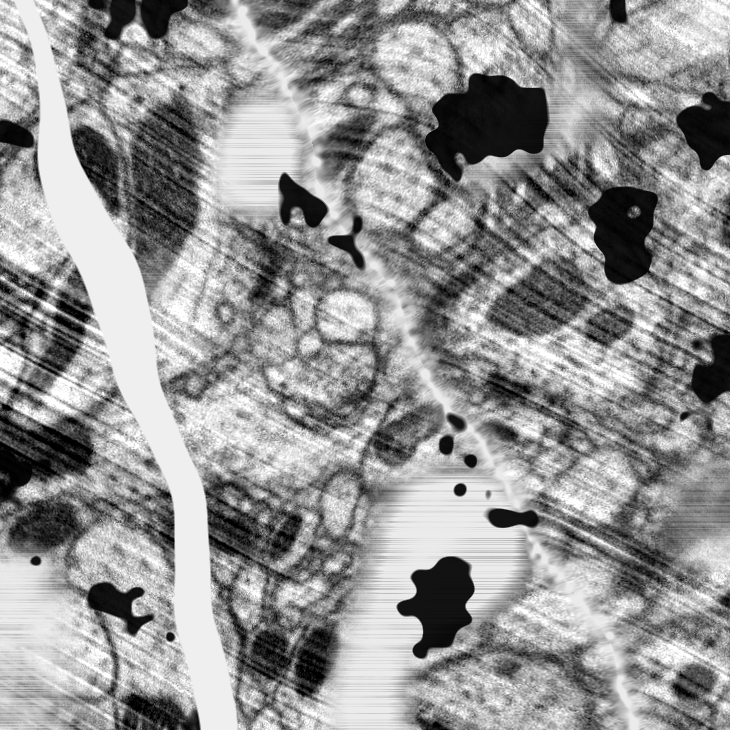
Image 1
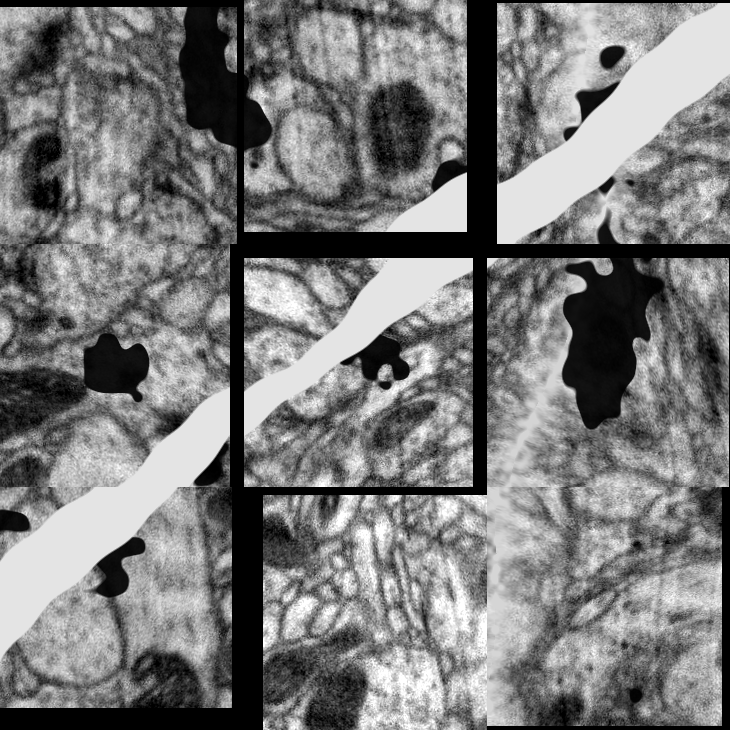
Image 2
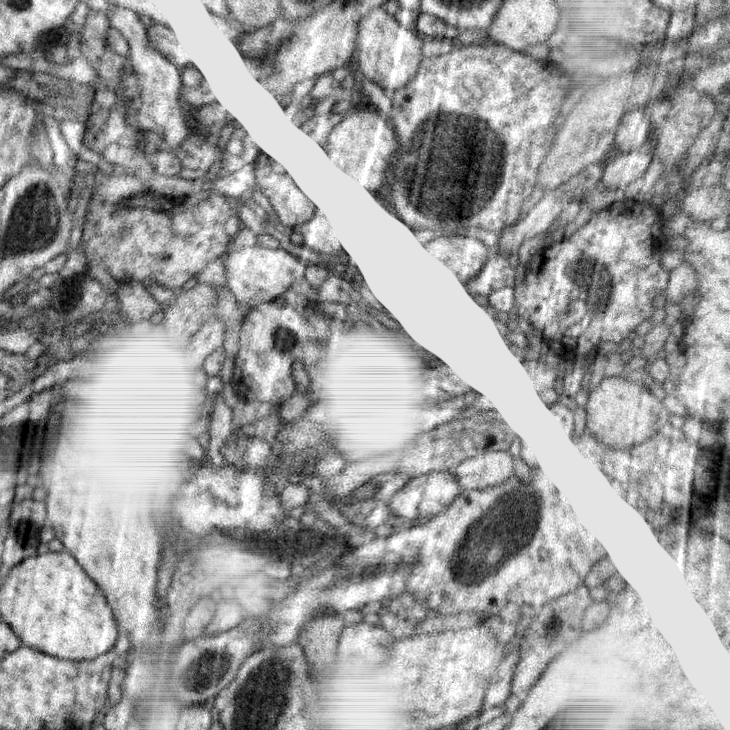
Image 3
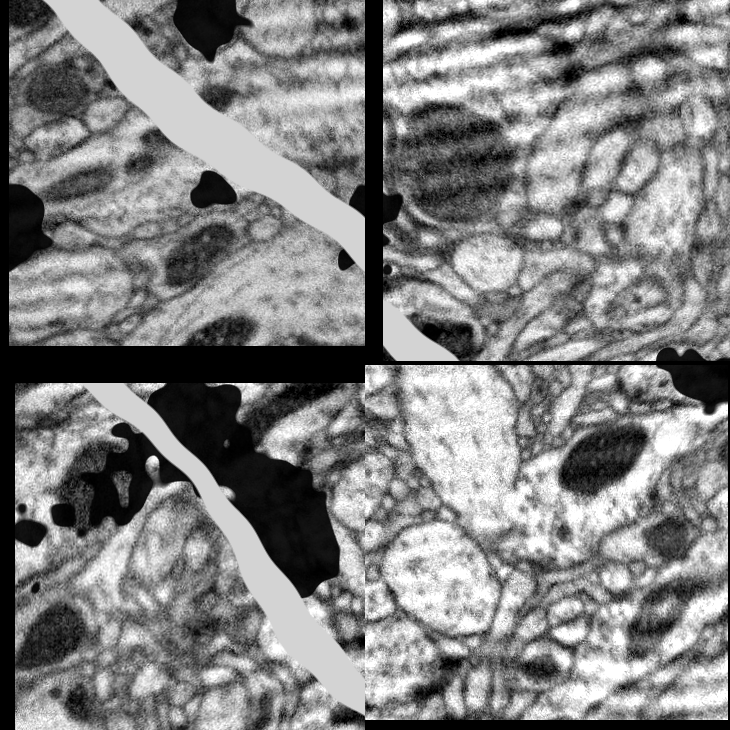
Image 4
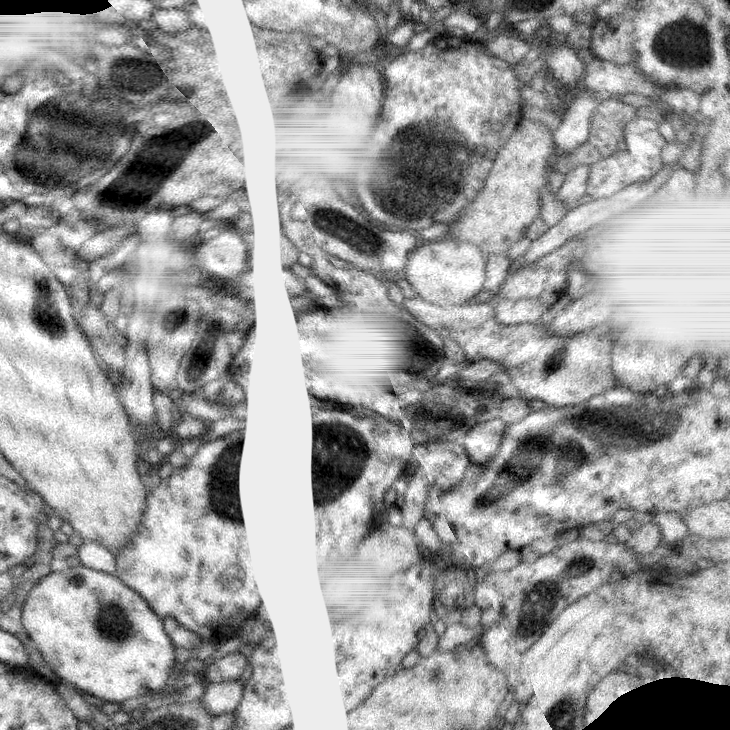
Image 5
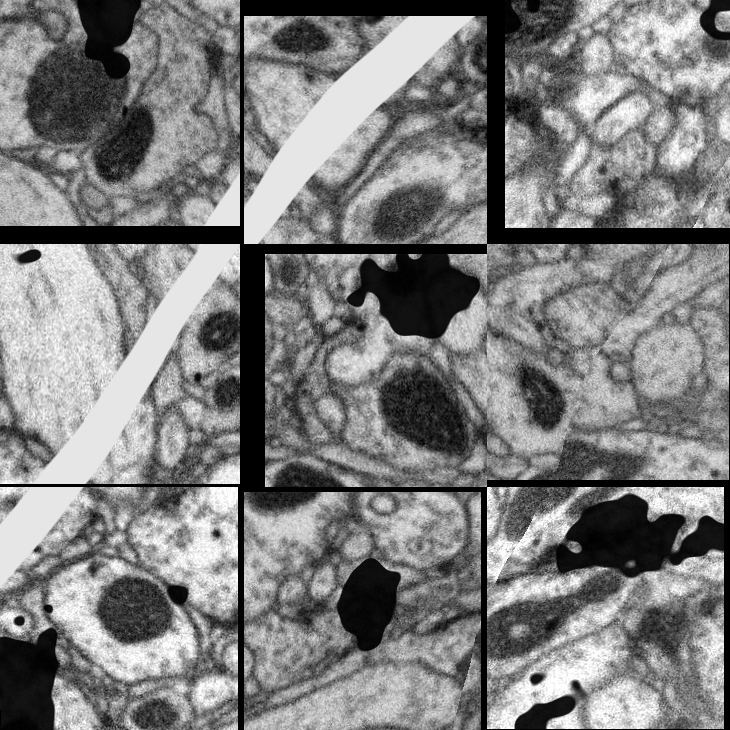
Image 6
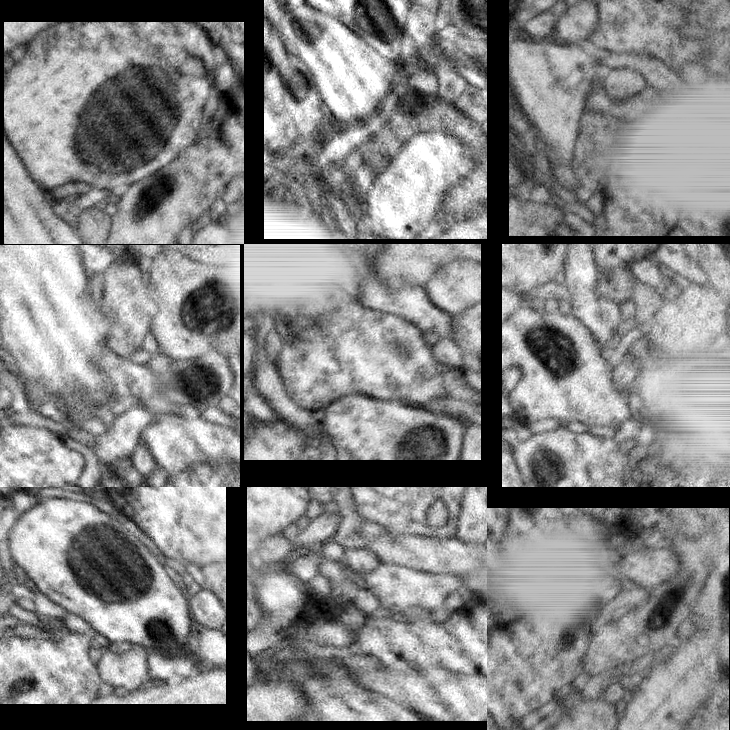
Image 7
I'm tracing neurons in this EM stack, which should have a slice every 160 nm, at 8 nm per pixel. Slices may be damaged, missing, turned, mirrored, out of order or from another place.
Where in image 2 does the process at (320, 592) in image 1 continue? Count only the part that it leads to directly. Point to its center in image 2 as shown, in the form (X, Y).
(295, 621)

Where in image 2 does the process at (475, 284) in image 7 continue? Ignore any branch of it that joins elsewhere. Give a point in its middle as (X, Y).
(449, 306)

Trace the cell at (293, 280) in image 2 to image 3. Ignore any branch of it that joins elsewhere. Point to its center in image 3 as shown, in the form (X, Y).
(257, 275)

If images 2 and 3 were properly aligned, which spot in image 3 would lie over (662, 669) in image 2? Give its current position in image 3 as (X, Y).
(666, 702)

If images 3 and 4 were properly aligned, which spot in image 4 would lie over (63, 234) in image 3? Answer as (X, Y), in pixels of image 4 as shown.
(96, 633)

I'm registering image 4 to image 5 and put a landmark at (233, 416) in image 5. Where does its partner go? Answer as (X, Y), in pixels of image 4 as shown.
(608, 400)

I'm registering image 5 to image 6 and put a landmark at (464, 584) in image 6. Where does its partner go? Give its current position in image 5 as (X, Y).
(472, 529)

